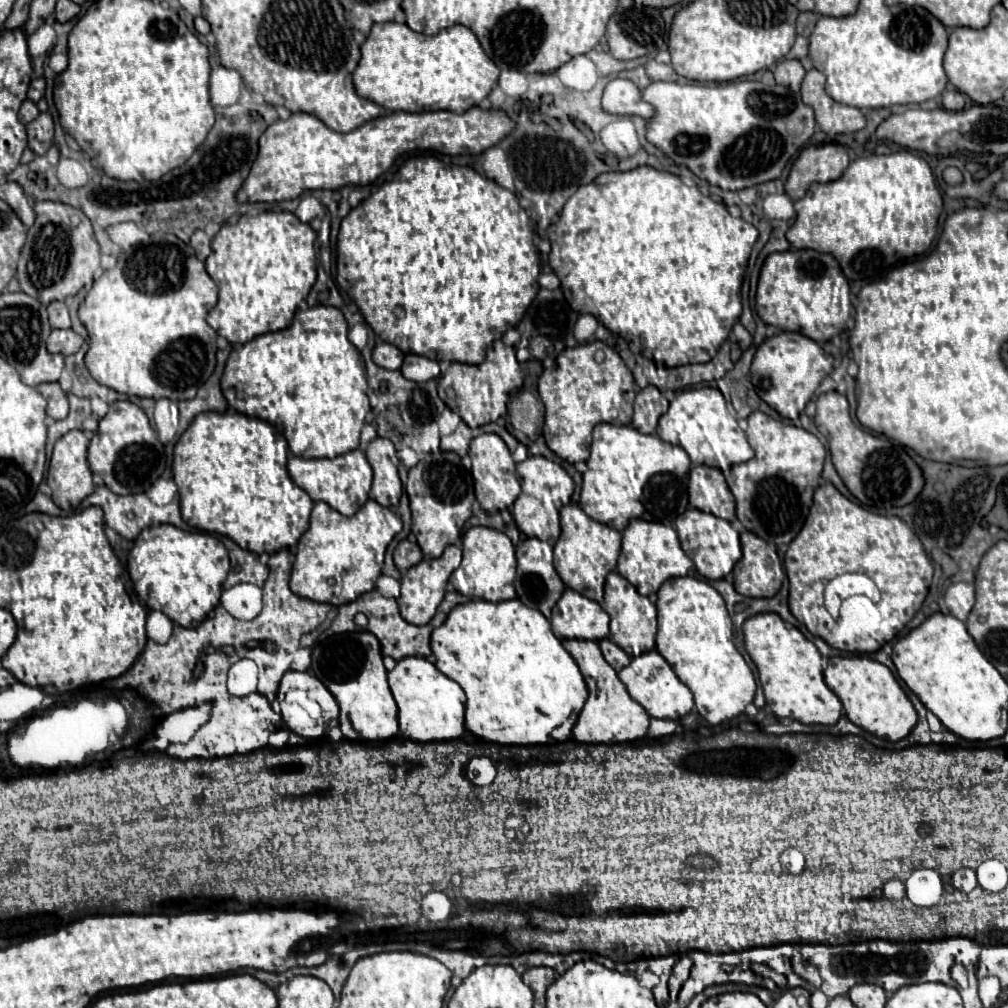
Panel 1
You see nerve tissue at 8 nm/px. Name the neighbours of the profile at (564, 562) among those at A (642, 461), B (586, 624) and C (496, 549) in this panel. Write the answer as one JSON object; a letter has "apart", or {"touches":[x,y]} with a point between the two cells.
{"A":{"touches":[597,520]},"B":{"touches":[582,594]},"C":"apart"}

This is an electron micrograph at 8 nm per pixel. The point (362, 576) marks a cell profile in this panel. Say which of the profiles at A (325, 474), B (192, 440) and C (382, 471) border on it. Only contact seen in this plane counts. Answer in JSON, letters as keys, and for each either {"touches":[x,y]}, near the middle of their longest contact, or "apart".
{"A":{"touches":[338,510]},"B":{"touches":[308,525]},"C":{"touches":[381,504]}}

